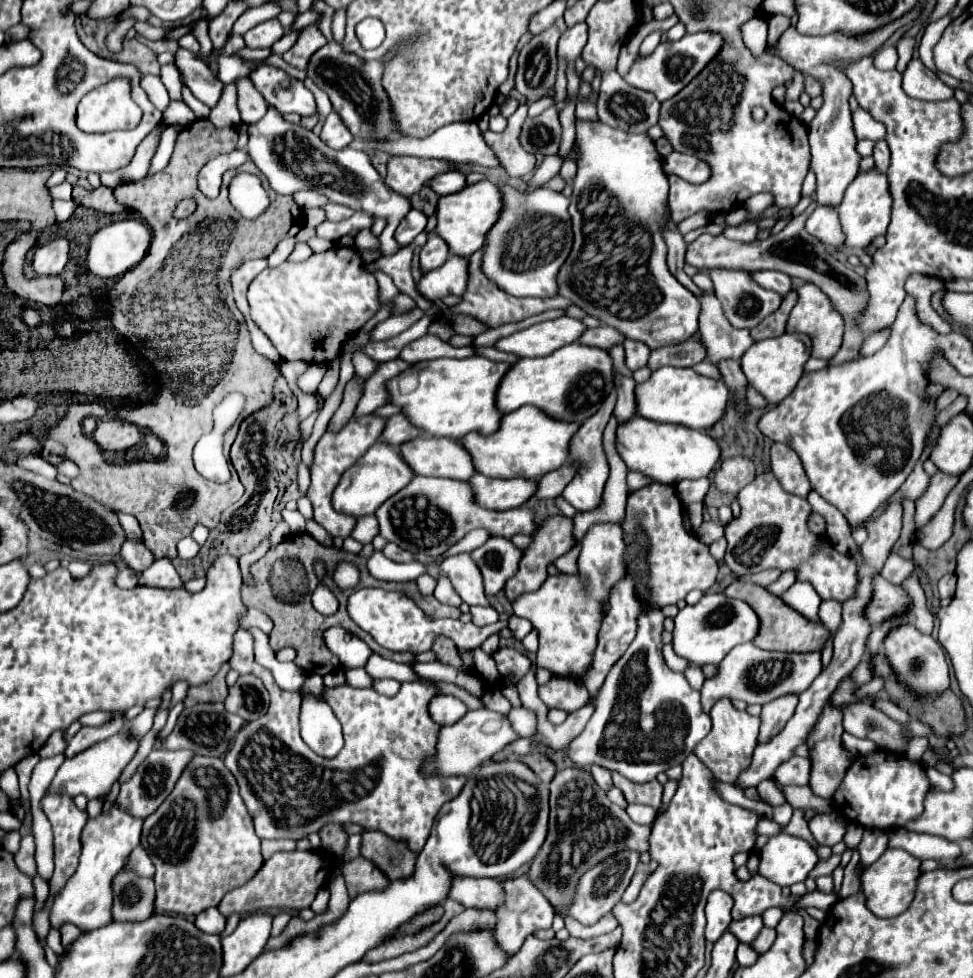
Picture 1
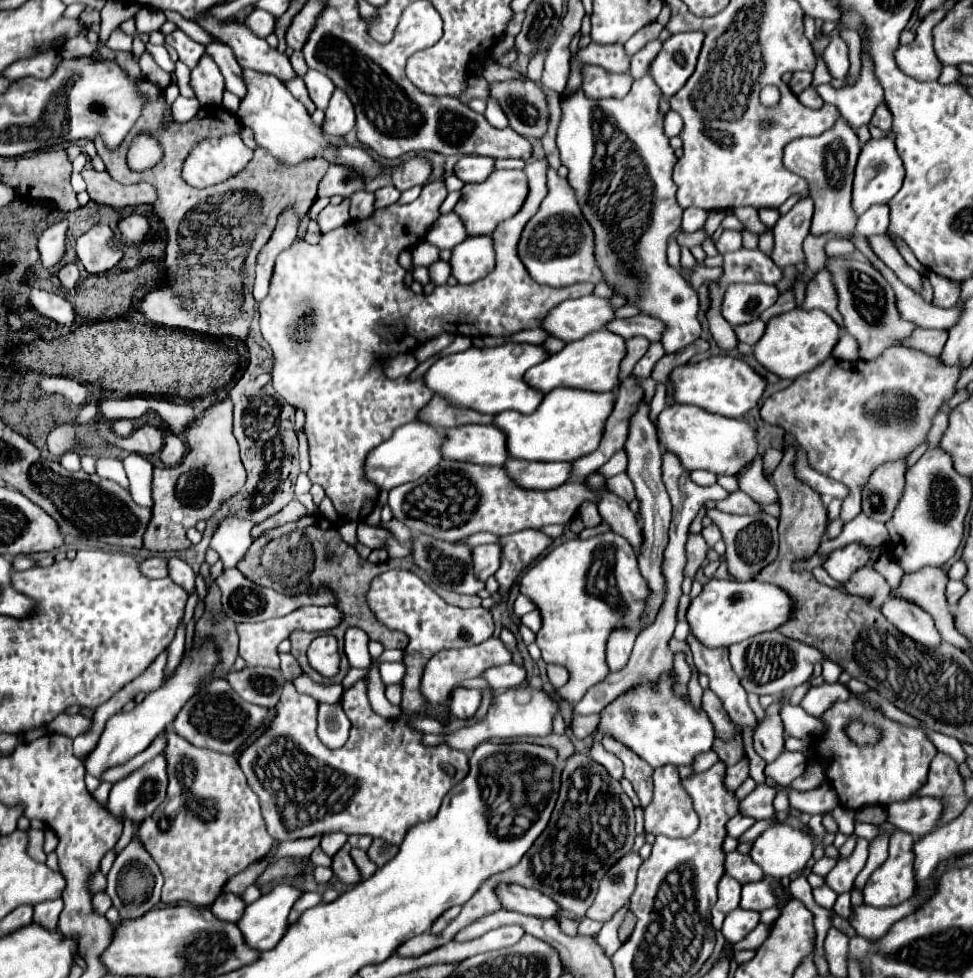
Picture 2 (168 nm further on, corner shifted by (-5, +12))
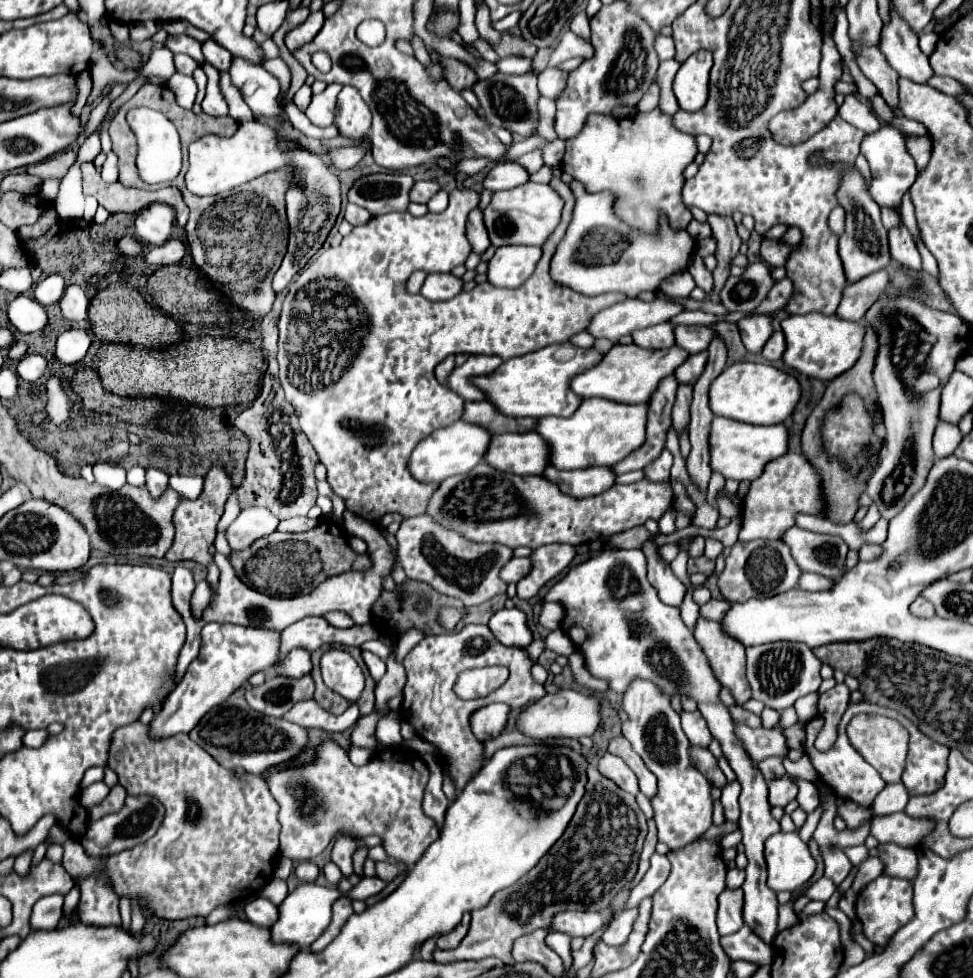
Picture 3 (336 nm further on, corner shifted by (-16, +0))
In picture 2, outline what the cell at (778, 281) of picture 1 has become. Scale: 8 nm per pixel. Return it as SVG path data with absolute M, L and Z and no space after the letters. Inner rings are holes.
M737 250L723 254L723 276L717 280L721 288L731 282L763 282L777 284L783 278L781 268L761 250Z

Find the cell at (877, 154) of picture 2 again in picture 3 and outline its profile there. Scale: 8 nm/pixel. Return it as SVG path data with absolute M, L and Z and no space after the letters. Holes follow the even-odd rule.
M884 124L880 130L866 134L862 140L862 156L868 160L870 170L872 170L872 184L870 184L870 196L878 206L890 206L896 208L902 200L902 196L908 192L912 182L916 180L916 164L914 158L910 156L904 136L898 130L892 130L892 126Z

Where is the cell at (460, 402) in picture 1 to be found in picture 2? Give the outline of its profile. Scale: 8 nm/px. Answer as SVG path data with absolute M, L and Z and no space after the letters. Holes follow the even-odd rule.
M503 344L497 348L471 346L465 352L439 358L425 372L423 382L429 386L429 390L433 390L433 394L445 398L453 408L469 408L481 414L499 414L503 410L531 414L539 406L543 394L529 388L523 382L523 374L545 358L547 352L533 344Z

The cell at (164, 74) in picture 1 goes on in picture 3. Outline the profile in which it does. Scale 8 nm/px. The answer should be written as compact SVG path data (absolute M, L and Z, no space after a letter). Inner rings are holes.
M177 54L174 56L174 64L178 73L191 76L194 70L199 67L199 64L184 54Z

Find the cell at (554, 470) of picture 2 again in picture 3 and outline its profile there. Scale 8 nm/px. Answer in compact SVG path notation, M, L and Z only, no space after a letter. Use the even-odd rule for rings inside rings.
M548 466L544 478L556 482L564 494L574 498L602 494L616 482L616 474L612 474L612 468L608 466L588 470L556 470L554 466Z

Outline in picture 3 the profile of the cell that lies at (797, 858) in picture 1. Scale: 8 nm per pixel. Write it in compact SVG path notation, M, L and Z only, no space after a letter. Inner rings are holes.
M798 832L772 834L764 846L768 864L768 888L794 892L816 870L816 862Z

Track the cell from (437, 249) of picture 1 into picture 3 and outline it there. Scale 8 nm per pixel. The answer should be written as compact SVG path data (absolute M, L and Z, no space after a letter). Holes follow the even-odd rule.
M474 208L468 214L468 240L472 244L472 250L478 254L484 254L484 250L490 246L490 238L488 238L488 230L484 226L484 216L482 216L482 208Z

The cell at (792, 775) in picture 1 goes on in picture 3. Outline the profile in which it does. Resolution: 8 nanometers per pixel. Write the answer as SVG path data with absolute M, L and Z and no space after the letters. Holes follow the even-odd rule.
M778 778L774 782L768 782L768 790L770 790L768 794L770 806L786 806L798 794L798 788L790 778Z

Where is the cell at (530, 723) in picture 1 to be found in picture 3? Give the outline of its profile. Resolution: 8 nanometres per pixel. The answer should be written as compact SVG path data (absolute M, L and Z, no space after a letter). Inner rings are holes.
M600 552L598 556L570 568L568 574L548 590L544 600L564 606L566 616L562 620L562 630L584 654L590 674L608 680L610 690L622 694L632 678L644 678L660 686L660 690L664 690L664 694L668 694L670 698L680 696L696 700L698 710L708 722L712 736L720 742L724 758L728 758L728 764L742 786L742 816L738 826L742 832L744 853L748 858L745 881L742 884L744 922L766 944L774 942L774 936L778 932L778 900L776 892L768 890L766 886L764 842L768 836L780 832L780 824L770 814L766 782L758 772L758 766L752 762L752 758L748 758L744 744L736 738L734 720L728 708L720 702L722 684L714 676L714 670L710 668L706 654L700 650L692 630L682 622L680 610L662 604L656 590L648 582L644 552Z

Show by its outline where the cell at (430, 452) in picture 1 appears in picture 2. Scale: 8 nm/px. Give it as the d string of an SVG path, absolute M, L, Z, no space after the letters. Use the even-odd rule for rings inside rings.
M467 424L443 432L443 458L485 466L503 466L503 462L509 458L505 450L505 434L491 424Z

